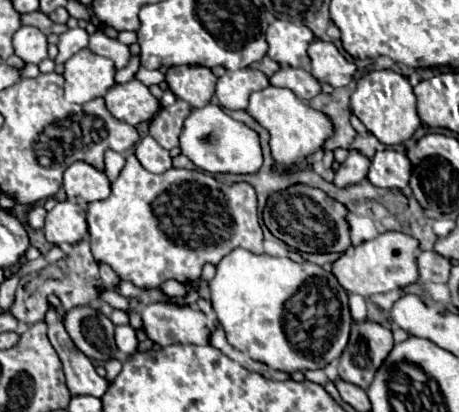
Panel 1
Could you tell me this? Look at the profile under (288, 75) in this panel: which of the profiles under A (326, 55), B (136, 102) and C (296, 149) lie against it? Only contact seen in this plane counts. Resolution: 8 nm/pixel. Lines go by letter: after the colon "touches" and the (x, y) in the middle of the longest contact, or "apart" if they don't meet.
A: touches (314, 77)
B: apart
C: touches (291, 91)

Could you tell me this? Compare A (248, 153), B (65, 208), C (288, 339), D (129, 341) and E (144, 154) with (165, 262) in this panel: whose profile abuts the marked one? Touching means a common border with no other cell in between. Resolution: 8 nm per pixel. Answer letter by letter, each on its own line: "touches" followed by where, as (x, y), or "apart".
A: touches (205, 171)
B: touches (86, 222)
C: touches (245, 248)
D: apart
E: touches (145, 168)

